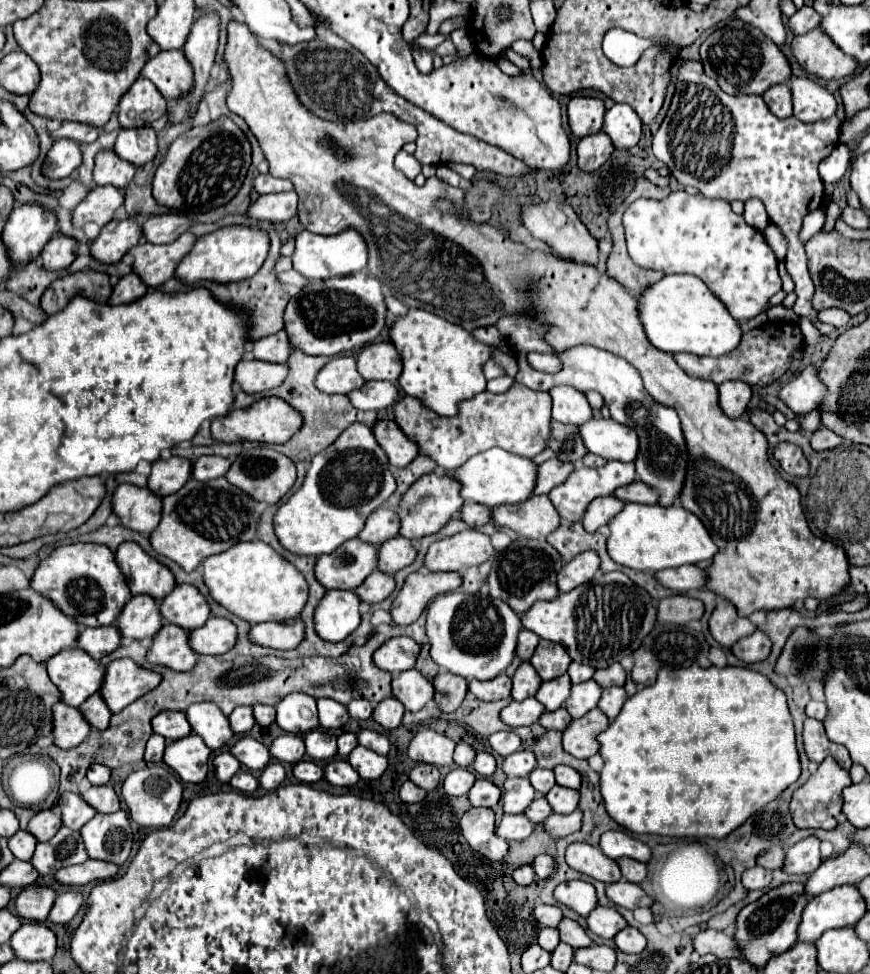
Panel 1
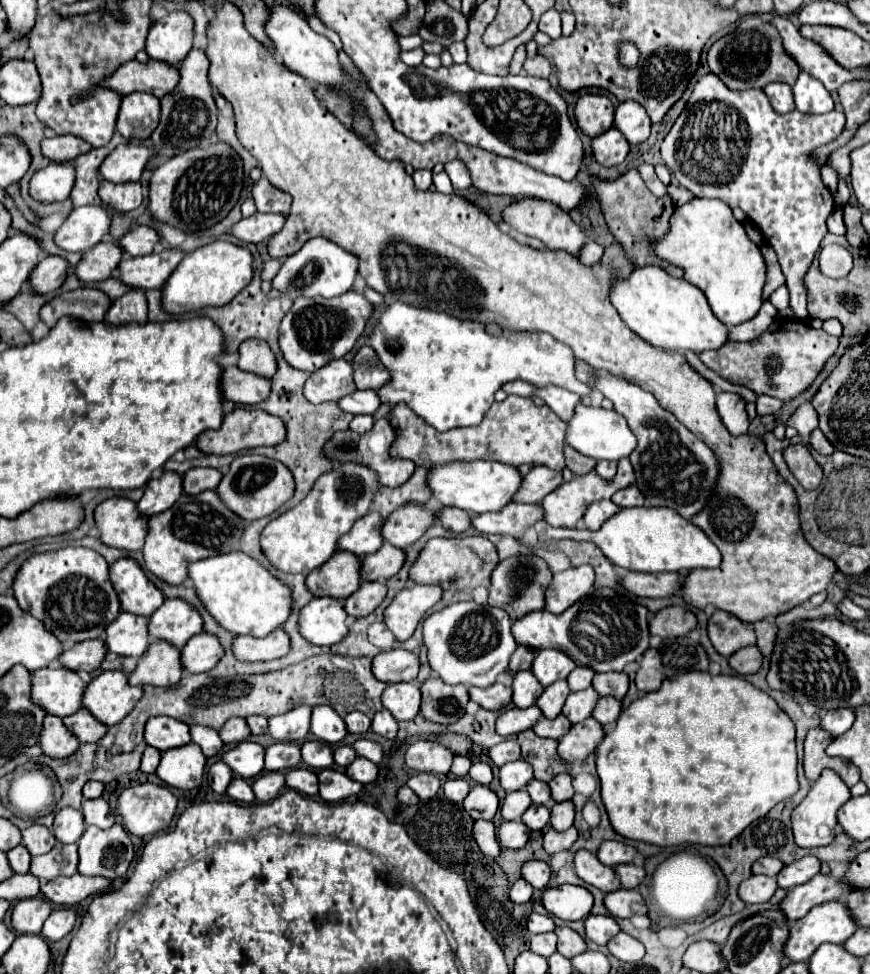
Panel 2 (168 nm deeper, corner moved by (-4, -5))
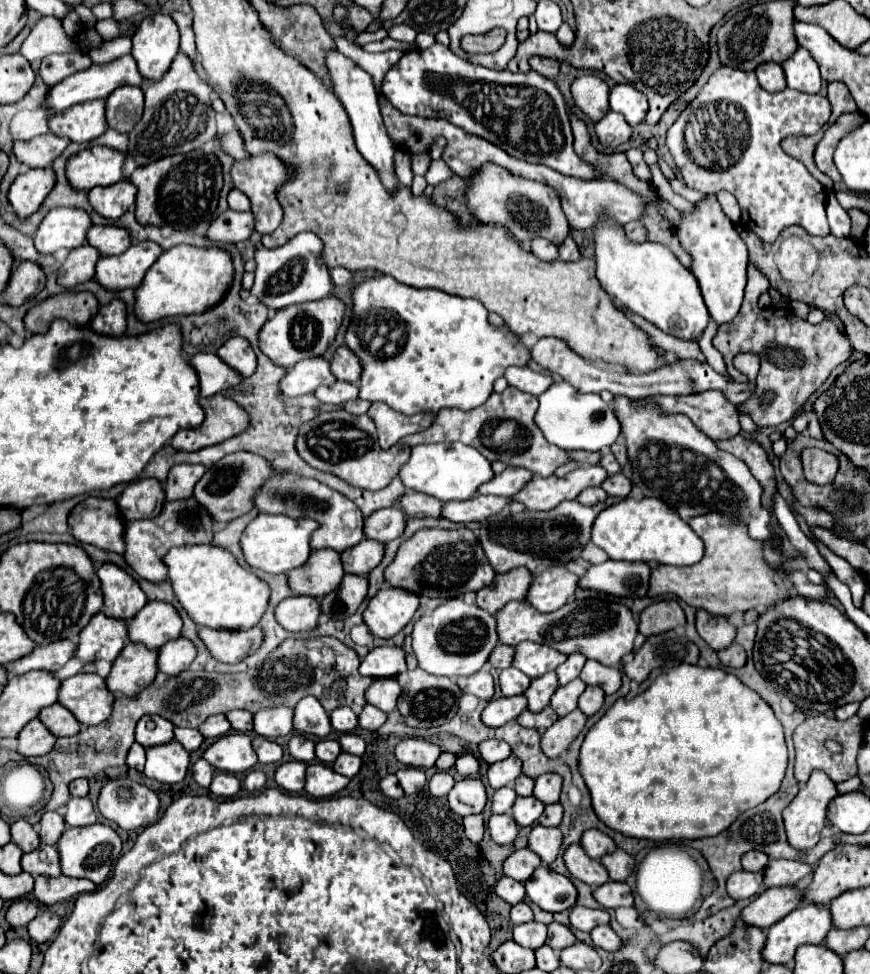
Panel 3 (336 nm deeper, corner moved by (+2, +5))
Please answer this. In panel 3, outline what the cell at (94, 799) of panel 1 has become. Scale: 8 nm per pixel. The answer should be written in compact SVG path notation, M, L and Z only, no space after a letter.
M70 798L64 814L66 826L90 826L96 822L96 812L90 798Z

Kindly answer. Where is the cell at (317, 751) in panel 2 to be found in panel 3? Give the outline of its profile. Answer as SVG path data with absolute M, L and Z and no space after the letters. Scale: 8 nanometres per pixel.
M294 734L288 742L288 754L298 762L312 762L314 756L314 742L302 734Z

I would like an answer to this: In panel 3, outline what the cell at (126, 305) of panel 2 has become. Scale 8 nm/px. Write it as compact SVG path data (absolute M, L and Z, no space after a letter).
M112 300L108 306L102 306L94 316L90 330L102 336L122 336L126 330L126 306L120 300Z

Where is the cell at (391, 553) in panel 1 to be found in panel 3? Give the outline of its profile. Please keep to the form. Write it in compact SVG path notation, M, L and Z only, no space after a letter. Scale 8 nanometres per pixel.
M364 538L360 544L344 550L340 554L344 572L366 576L370 570L374 570L384 556L384 544L376 540Z

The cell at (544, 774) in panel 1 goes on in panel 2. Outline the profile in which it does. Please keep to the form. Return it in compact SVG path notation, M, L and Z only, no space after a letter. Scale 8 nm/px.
M536 778L528 782L528 794L530 794L530 798L532 798L534 804L548 804L552 800L548 784L544 784L544 782L536 780Z

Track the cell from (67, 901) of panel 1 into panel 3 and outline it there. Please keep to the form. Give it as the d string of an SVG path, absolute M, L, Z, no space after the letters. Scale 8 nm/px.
M44 910L28 924L28 934L34 942L44 944L58 932L58 928L60 928L60 916Z

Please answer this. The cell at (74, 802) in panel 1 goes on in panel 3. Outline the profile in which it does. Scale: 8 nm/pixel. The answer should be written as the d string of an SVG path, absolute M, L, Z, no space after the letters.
M44 812L40 818L40 844L56 844L62 836L66 824L58 812Z

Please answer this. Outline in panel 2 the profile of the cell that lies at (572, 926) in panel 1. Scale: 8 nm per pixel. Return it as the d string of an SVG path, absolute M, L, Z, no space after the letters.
M562 926L562 928L556 928L554 932L558 936L558 952L562 956L574 958L574 956L578 956L578 954L582 954L586 950L586 942L576 930Z

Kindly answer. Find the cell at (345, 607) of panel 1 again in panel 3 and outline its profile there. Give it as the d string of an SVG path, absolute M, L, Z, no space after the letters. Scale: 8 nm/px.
M290 596L284 598L274 616L278 624L288 632L306 632L316 628L316 620L320 616L320 598L312 596Z

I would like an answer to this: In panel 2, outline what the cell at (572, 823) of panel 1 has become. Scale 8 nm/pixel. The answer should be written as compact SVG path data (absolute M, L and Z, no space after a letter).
M572 826L570 830L564 830L564 832L558 832L558 830L548 828L546 834L544 834L544 850L548 854L560 852L560 850L568 850L576 842L576 838L578 838L576 826Z

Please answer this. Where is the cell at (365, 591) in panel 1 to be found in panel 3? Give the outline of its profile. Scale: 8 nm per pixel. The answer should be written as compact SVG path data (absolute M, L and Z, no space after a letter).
M344 574L338 590L334 590L322 598L322 602L320 602L322 614L326 614L334 620L344 620L346 616L352 616L358 610L358 606L366 598L366 592L368 592L366 578Z

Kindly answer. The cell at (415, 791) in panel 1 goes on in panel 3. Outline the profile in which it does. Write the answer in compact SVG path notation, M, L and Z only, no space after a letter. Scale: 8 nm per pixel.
M394 774L384 776L384 778L378 782L378 786L380 786L382 794L388 796L388 798L402 798L402 796L404 796L404 792L402 792L402 788L400 788L400 784L398 784L398 780L396 780Z

